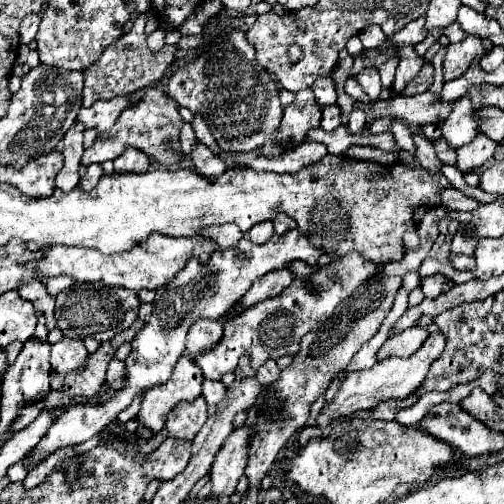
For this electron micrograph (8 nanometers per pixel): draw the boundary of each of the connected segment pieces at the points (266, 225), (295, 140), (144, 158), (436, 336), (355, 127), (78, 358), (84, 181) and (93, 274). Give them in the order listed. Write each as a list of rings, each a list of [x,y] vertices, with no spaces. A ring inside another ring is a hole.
[[[262,221],[262,223],[254,225],[254,227],[246,233],[246,237],[248,237],[252,243],[266,243],[272,235],[274,235],[272,221]]]
[[[312,89],[298,91],[294,103],[284,107],[284,117],[276,131],[280,139],[278,145],[266,141],[260,147],[260,151],[266,153],[266,157],[280,157],[290,149],[296,149],[308,139],[308,133],[312,129],[320,127],[320,119],[322,119],[322,107],[316,103]]]
[[[126,149],[118,159],[114,159],[116,173],[146,173],[152,167],[152,159],[140,149]]]
[[[436,331],[430,333],[428,339],[422,343],[422,349],[418,349],[418,353],[414,353],[414,357],[410,359],[400,359],[400,357],[388,357],[380,363],[376,363],[372,369],[366,371],[352,371],[346,375],[346,379],[342,381],[336,397],[326,403],[322,407],[322,411],[318,413],[316,419],[316,427],[324,429],[328,423],[332,423],[334,419],[340,417],[348,417],[354,411],[360,409],[372,409],[376,407],[380,401],[388,401],[388,399],[404,399],[410,393],[414,393],[414,389],[422,383],[422,379],[426,379],[426,373],[430,369],[430,365],[442,355],[442,349],[446,347],[446,335]]]
[[[356,109],[356,111],[350,113],[350,119],[348,119],[348,131],[350,131],[352,135],[358,135],[358,133],[362,133],[364,123],[366,123],[366,115],[364,115],[362,111]]]
[[[62,339],[52,345],[50,363],[52,369],[66,375],[70,371],[78,371],[86,363],[88,351],[80,339]]]
[[[92,163],[92,165],[88,165],[88,167],[86,167],[86,173],[80,177],[80,187],[82,187],[84,191],[94,189],[102,175],[104,175],[104,169],[102,169],[100,163]]]
[[[160,233],[150,235],[146,241],[134,245],[132,251],[122,251],[114,255],[102,255],[96,249],[80,249],[80,247],[64,247],[64,245],[50,245],[44,255],[34,261],[34,269],[38,269],[40,279],[46,281],[48,277],[68,275],[80,283],[102,283],[106,287],[124,287],[130,291],[140,289],[158,289],[166,285],[188,259],[198,257],[200,261],[208,261],[210,253],[216,251],[218,245],[210,239],[200,237],[162,237]]]

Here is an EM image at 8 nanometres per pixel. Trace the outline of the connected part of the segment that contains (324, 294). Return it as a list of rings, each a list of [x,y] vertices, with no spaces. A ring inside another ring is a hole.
[[[356,251],[344,255],[342,259],[324,265],[308,283],[314,285],[320,293],[312,293],[306,279],[294,281],[286,287],[278,297],[270,297],[270,301],[260,301],[250,309],[244,309],[232,319],[224,321],[224,337],[222,341],[210,351],[210,355],[198,355],[194,361],[204,371],[206,379],[218,381],[226,373],[234,373],[238,359],[248,355],[252,361],[252,369],[258,371],[268,359],[280,359],[284,355],[296,355],[300,349],[300,341],[308,331],[318,329],[338,307],[340,301],[352,295],[356,287],[360,287],[370,275],[374,275],[382,265],[374,265],[362,259]]]

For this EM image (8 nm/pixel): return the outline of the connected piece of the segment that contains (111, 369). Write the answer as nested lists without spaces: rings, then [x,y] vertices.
[[[112,359],[110,365],[108,365],[106,381],[110,383],[112,389],[120,389],[122,387],[122,377],[124,377],[124,363],[120,359]]]

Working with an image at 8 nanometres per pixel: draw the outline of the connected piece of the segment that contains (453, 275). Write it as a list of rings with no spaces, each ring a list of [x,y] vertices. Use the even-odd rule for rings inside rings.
[[[450,217],[442,219],[440,235],[436,237],[436,241],[434,241],[428,257],[422,261],[422,265],[418,269],[418,275],[420,277],[428,277],[428,275],[442,273],[442,275],[451,278],[455,284],[465,283],[474,279],[471,271],[456,271],[448,263],[448,251],[450,251],[450,241],[452,241],[454,229],[458,229],[458,221],[454,221]]]

